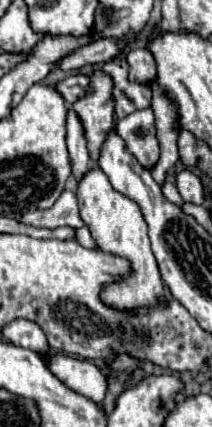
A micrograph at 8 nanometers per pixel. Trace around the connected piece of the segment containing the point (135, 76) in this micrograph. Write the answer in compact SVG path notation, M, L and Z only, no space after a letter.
M131 48L125 60L129 64L131 80L149 84L155 78L155 60L147 48Z

